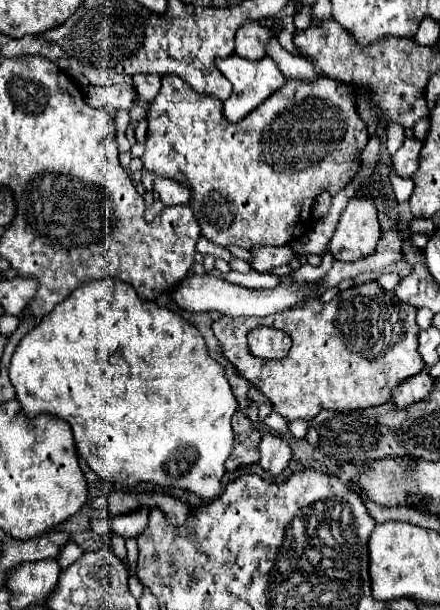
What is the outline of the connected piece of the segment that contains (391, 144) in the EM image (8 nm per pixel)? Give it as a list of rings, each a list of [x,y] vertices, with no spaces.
[[[391,123],[387,127],[387,149],[393,155],[405,141],[405,129],[401,129],[399,123]]]

